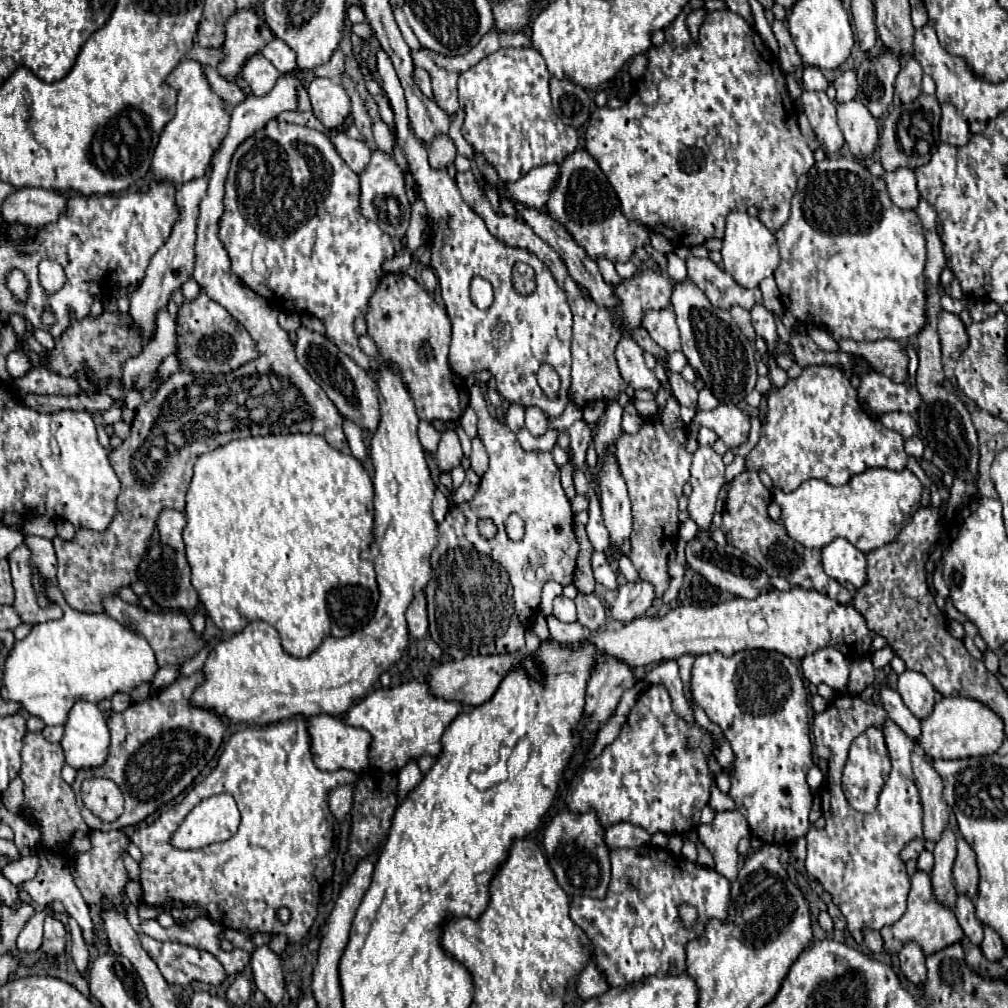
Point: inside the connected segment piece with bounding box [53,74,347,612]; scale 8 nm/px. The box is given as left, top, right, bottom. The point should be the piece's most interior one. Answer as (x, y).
(155, 462)

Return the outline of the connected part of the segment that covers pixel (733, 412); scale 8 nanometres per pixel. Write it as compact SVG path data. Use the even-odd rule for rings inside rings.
M719 404L709 412L697 412L695 422L715 430L727 448L737 448L749 438L749 416L733 404Z

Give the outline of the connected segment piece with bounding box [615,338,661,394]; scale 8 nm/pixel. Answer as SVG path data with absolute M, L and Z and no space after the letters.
M623 338L617 344L615 358L617 358L623 380L629 380L629 384L635 390L651 390L653 394L659 392L661 380L655 376L653 370L645 366L643 354L639 352L639 346L631 338Z

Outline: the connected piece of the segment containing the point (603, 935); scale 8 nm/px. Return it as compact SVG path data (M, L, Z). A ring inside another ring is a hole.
M651 844L637 846L637 848L619 848L619 850L611 850L611 884L609 884L607 898L593 900L585 896L573 896L571 918L591 938L595 962L599 970L605 974L607 982L611 986L627 986L651 974L657 974L657 976L683 974L687 966L687 956L685 956L687 942L703 934L703 926L707 920L727 918L729 888L731 888L729 880L717 874L715 870L699 866L697 862L689 862L681 856L673 856L669 850L655 848ZM683 904L691 904L697 910L699 918L691 928L685 928L679 918L679 908ZM651 932L659 932L663 946L659 948L655 946Z

